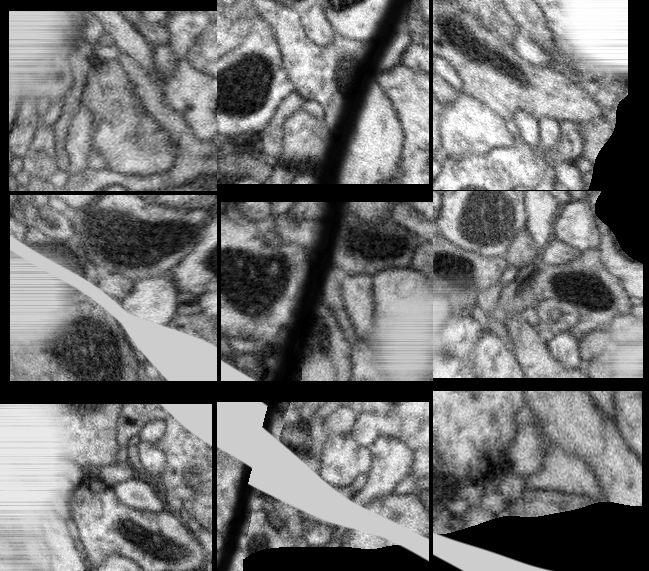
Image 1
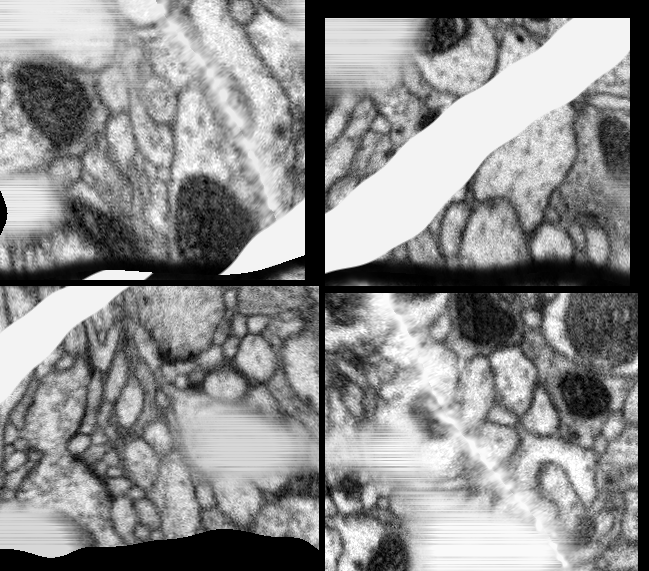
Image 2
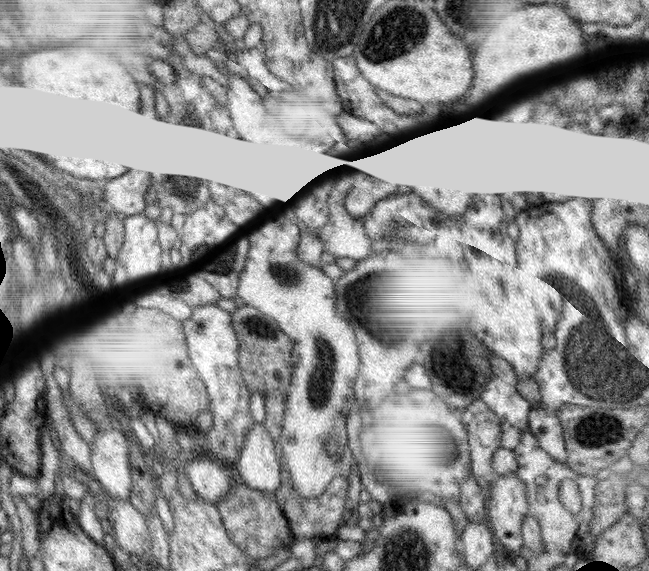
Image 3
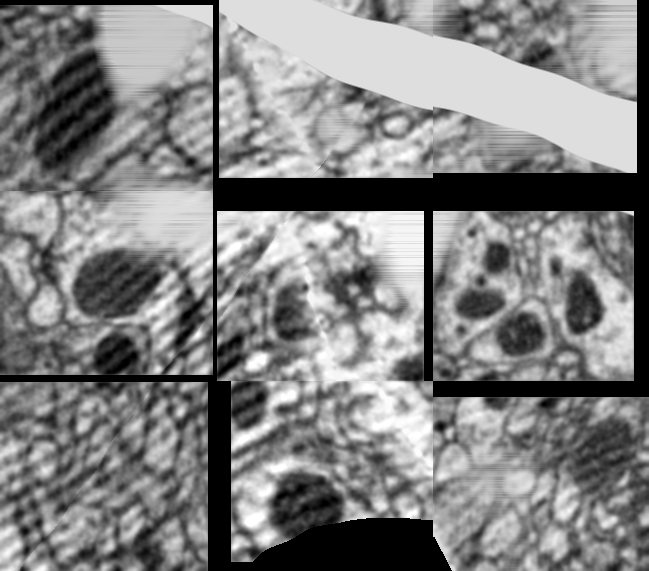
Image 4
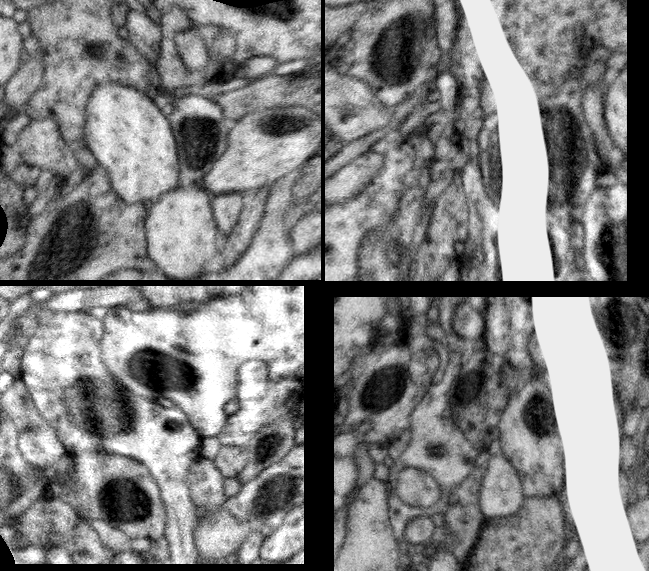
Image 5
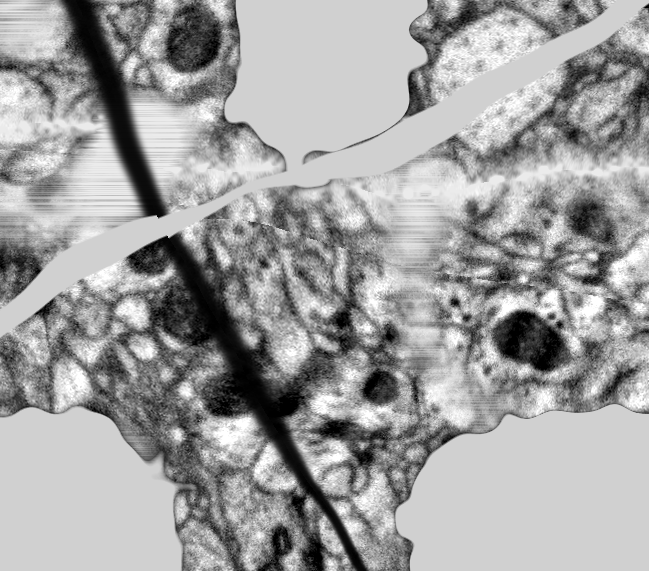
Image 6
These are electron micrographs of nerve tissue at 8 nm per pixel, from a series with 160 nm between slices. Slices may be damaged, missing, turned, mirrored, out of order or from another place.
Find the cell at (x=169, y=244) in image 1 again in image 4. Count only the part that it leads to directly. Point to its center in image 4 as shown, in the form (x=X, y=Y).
(x=480, y=281)

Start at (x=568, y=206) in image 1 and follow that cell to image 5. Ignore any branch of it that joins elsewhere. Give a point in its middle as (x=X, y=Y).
(x=40, y=448)

